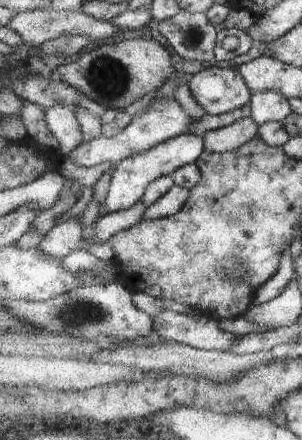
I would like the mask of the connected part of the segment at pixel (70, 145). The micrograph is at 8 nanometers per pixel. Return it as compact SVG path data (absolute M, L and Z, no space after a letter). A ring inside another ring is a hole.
M56 105L45 111L44 121L57 139L61 147L61 154L68 155L84 142L78 115L71 108Z

